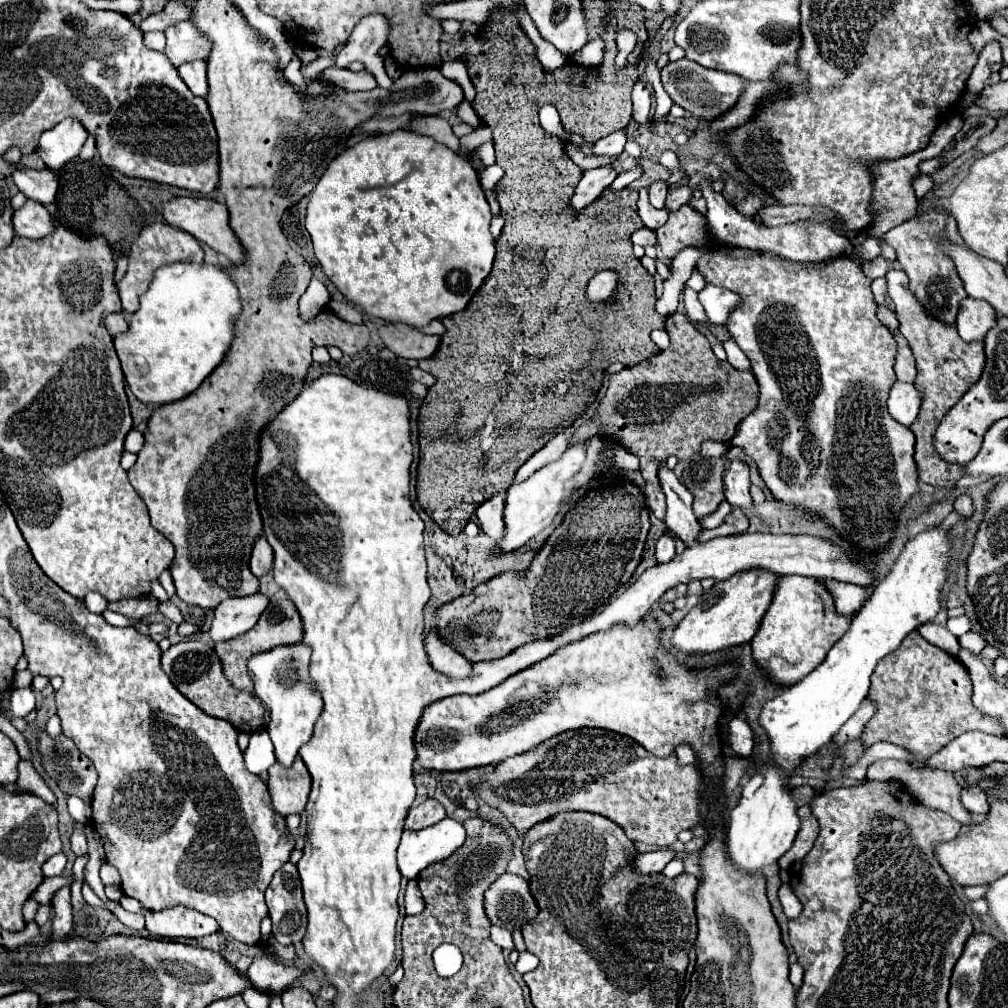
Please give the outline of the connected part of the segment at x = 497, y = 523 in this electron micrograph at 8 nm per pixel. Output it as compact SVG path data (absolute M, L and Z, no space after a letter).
M496 494L490 500L486 500L478 510L476 518L482 528L482 532L490 538L502 538L504 536L504 494Z

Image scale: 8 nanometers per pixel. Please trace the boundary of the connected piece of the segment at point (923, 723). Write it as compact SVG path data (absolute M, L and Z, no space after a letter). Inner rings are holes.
M918 632L908 634L906 640L902 640L902 646L888 654L888 658L882 660L882 664L876 666L872 674L872 686L868 692L868 698L876 704L876 714L872 720L866 722L864 734L860 736L862 746L870 746L872 742L892 742L912 754L910 766L924 768L928 758L936 752L940 752L950 740L958 738L962 732L980 730L992 736L1006 736L1004 726L998 720L992 720L992 716L984 716L984 712L976 710L972 704L972 680L968 676L968 670L964 664L960 664L958 658L950 656L942 648L926 642Z

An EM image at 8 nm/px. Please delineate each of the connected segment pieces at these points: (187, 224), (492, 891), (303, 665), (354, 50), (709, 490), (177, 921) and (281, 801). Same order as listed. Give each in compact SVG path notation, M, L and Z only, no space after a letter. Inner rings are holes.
M172 198L162 204L162 216L170 226L190 232L196 240L208 244L212 250L224 254L230 262L240 264L244 260L244 248L228 224L228 208L212 198Z
M504 874L492 882L484 894L484 912L492 924L514 930L536 918L538 906L526 880L514 874Z
M302 642L272 648L268 652L258 652L248 660L248 672L254 682L254 694L266 708L270 708L270 724L266 732L274 742L278 762L284 766L290 766L300 746L312 738L314 722L322 712L320 692L312 688L312 680L308 676L308 664L310 664L310 648ZM290 668L294 668L292 676L288 674Z
M370 14L364 16L354 32L348 38L348 44L340 50L340 56L336 58L338 68L346 68L350 62L358 60L364 64L368 72L372 72L378 80L380 88L390 88L392 80L384 72L384 62L380 56L380 50L388 44L388 32L390 24L386 16Z
M726 454L720 458L702 458L692 456L684 466L682 482L694 496L694 514L706 516L712 514L724 502L724 468L728 464Z
M176 906L148 914L146 930L152 936L160 938L202 938L214 934L218 930L218 924L206 914Z
M298 756L292 768L284 768L278 762L268 768L268 790L276 812L282 816L302 814L310 794L310 774Z

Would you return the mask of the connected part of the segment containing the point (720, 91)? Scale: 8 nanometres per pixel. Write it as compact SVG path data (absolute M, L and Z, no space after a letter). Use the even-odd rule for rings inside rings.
M682 58L678 62L668 62L660 72L662 72L662 84L664 84L668 96L672 98L672 102L682 106L694 118L706 120L706 122L712 122L720 116L724 116L730 108L734 108L740 94L744 92L744 84L746 84L746 80L736 74L708 70L686 58Z

